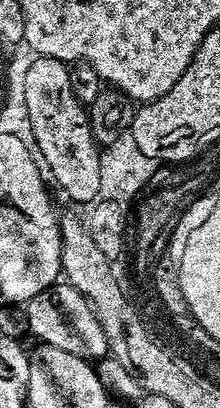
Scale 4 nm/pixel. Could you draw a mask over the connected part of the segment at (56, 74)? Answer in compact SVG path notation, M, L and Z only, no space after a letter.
M34 56L31 67L26 71L24 98L32 131L31 141L35 149L37 144L36 152L47 173L49 168L48 176L51 181L53 176L54 183L71 200L78 201L85 207L98 200L101 195L99 191L101 149L91 135L86 106L81 104L71 89L69 71L70 66L64 61Z

